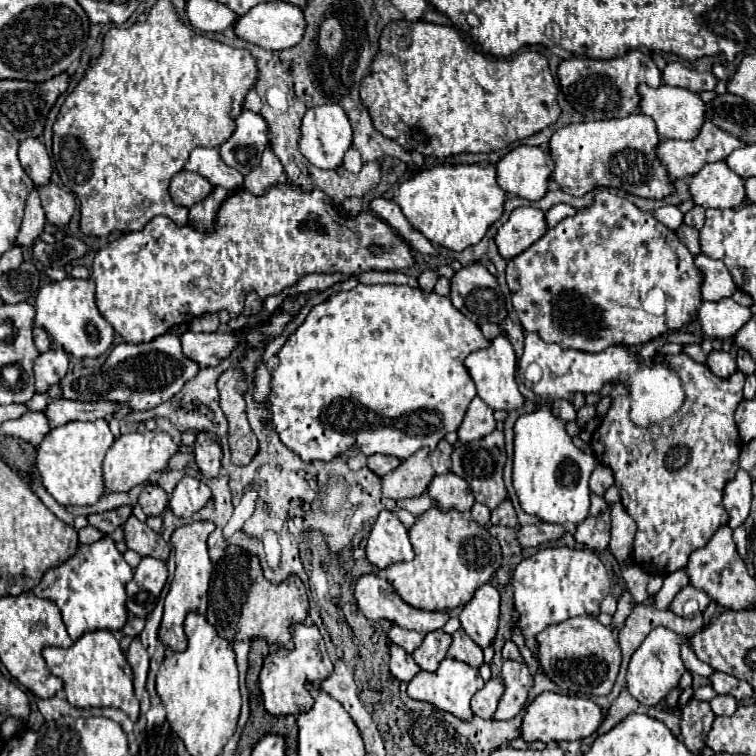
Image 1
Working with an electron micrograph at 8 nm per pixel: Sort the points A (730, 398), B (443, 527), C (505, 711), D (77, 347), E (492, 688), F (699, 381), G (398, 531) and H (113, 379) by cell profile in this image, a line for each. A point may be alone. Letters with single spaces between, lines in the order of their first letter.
A F
B
C
D
E
G
H

